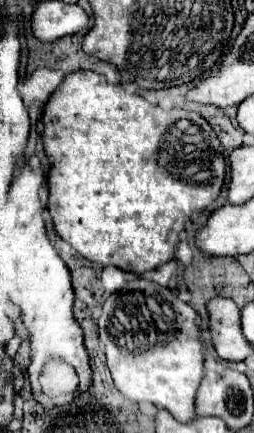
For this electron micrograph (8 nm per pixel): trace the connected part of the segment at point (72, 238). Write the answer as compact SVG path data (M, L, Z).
M78 70L72 72L58 88L56 92L50 96L48 104L44 106L44 114L42 114L42 124L44 124L44 132L42 132L42 140L44 140L44 148L46 154L50 156L50 174L48 174L48 186L50 186L50 196L48 196L48 212L54 220L54 228L58 232L58 236L68 242L72 248L76 248L86 260L98 264L98 266L116 266L120 270L126 272L134 272L134 274L144 274L148 270L158 268L160 264L166 264L170 260L174 260L174 250L176 244L180 240L180 234L184 232L184 224L186 220L190 220L190 216L198 210L208 208L218 194L222 192L224 186L224 178L226 178L226 162L222 156L222 144L214 132L214 128L206 122L206 118L202 118L196 112L186 112L180 108L174 110L162 110L158 106L152 106L150 102L146 102L142 96L138 94L128 94L120 84L110 84L106 80L106 76L90 72L90 70Z

